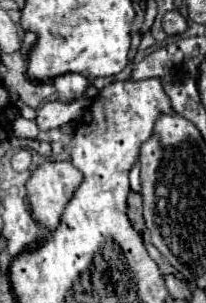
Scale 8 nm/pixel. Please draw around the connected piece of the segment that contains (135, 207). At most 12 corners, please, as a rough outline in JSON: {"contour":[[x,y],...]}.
{"contour":[[131,192],[129,216],[133,228],[147,238],[141,196]]}

